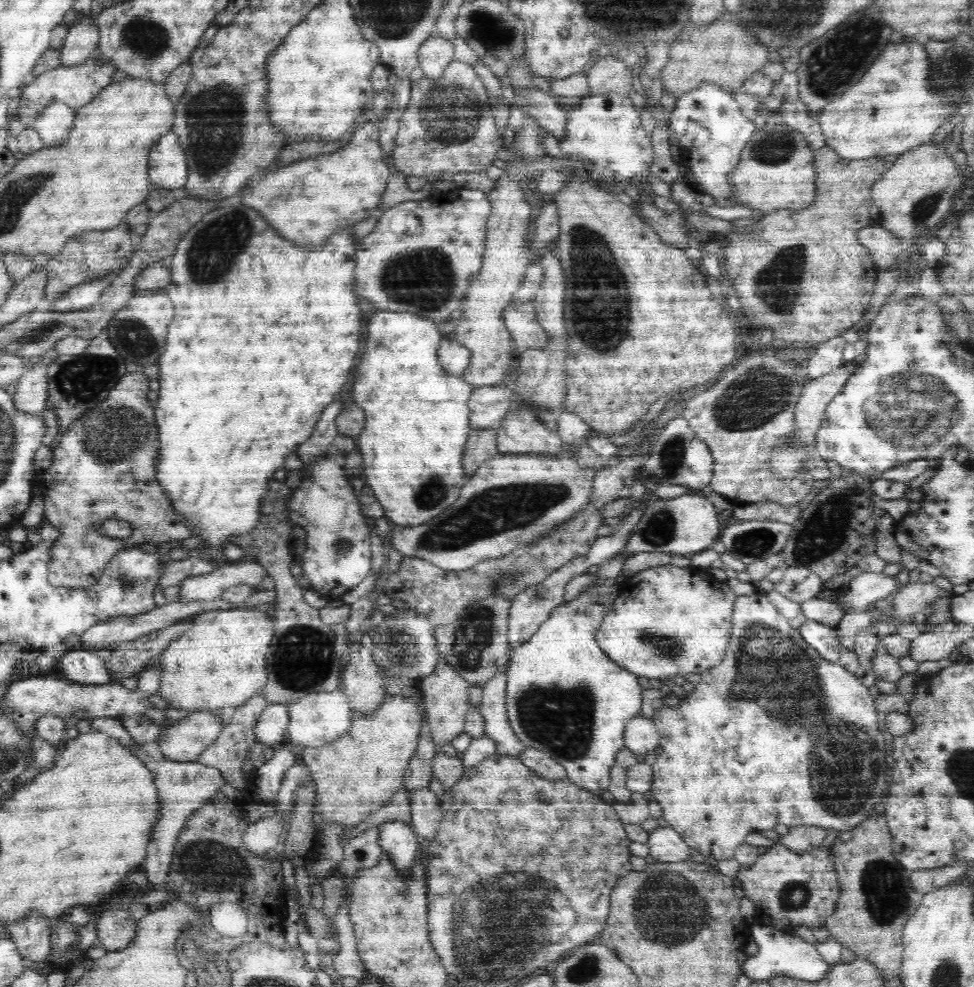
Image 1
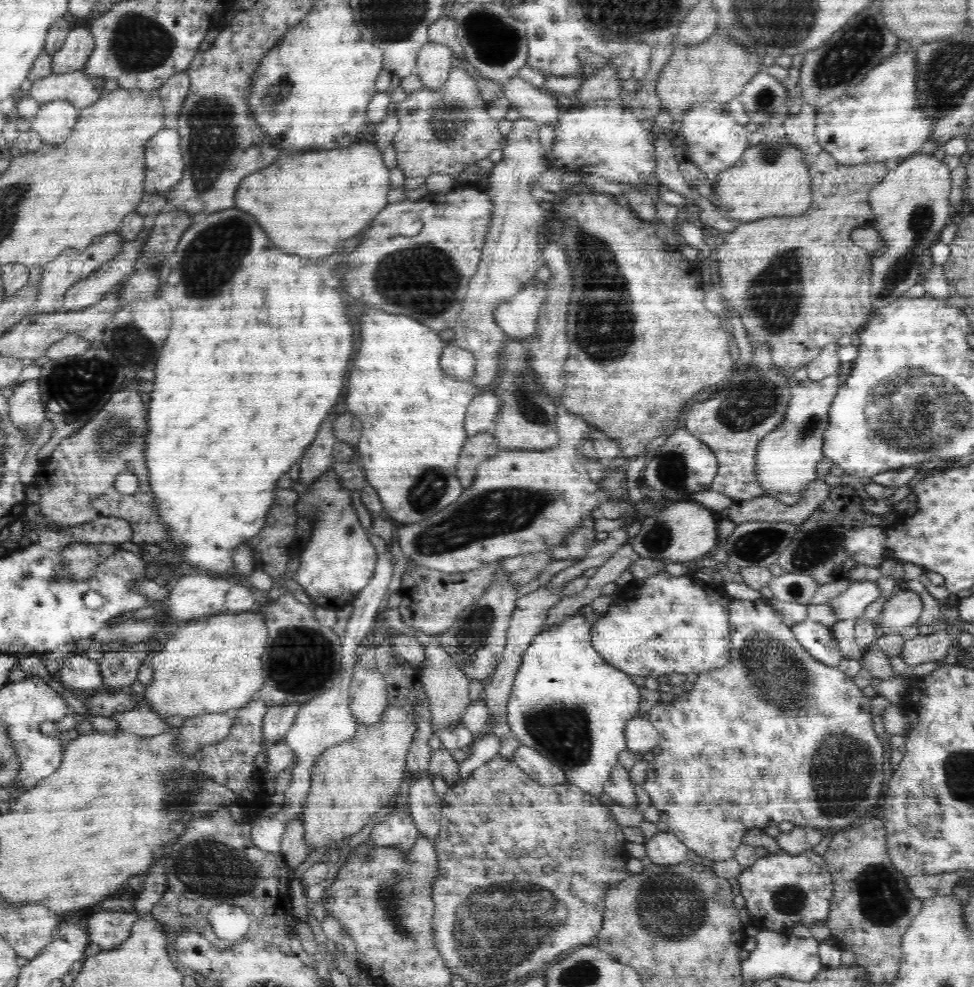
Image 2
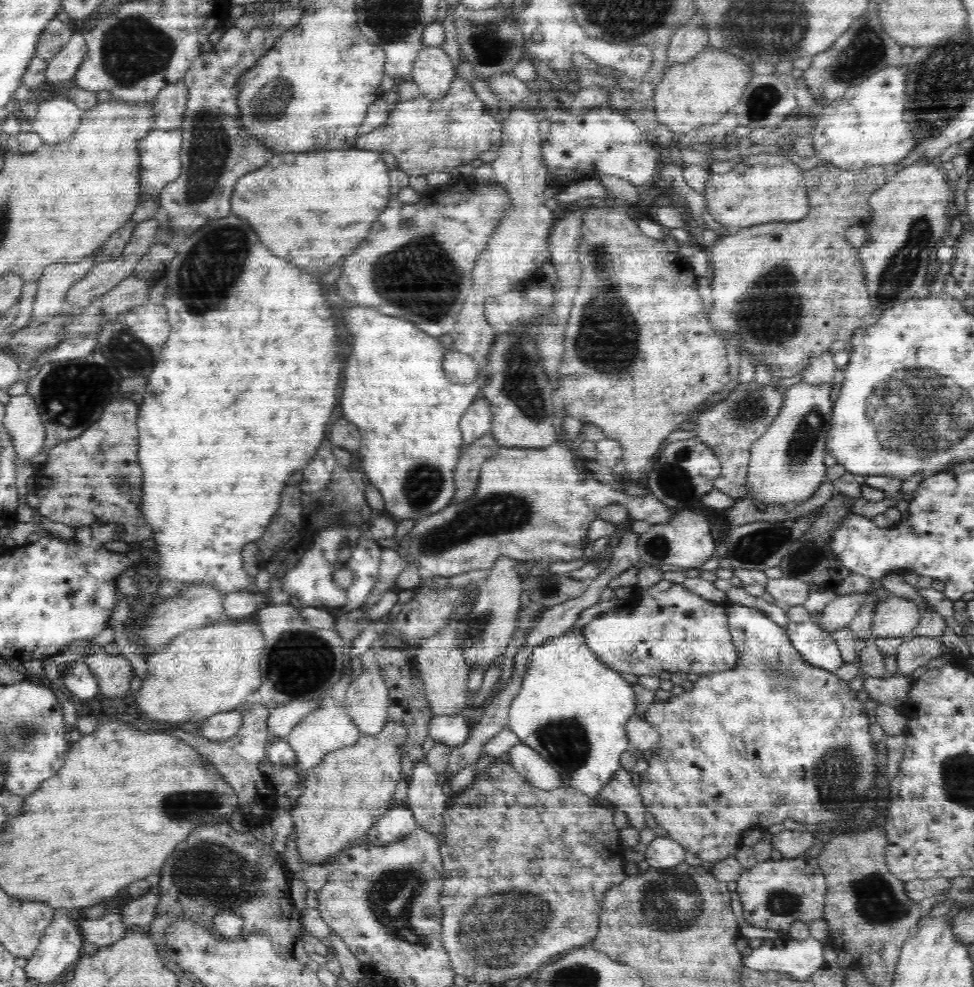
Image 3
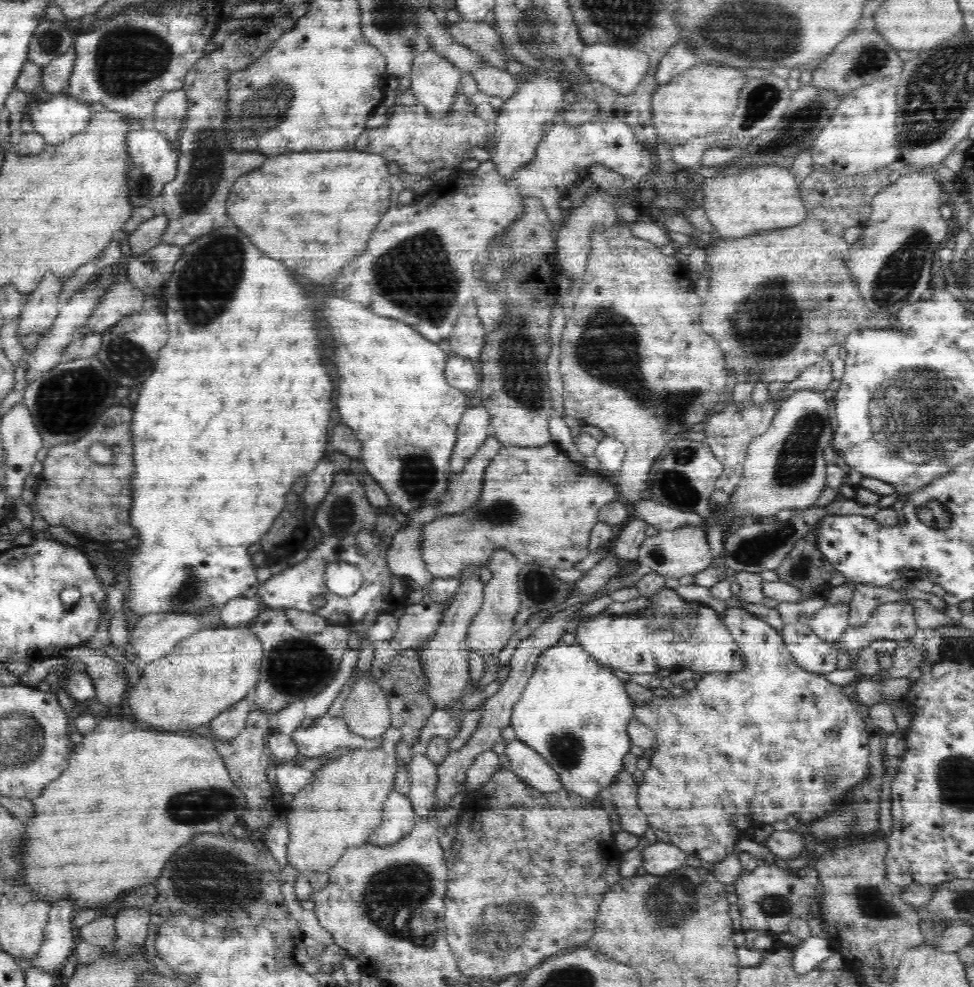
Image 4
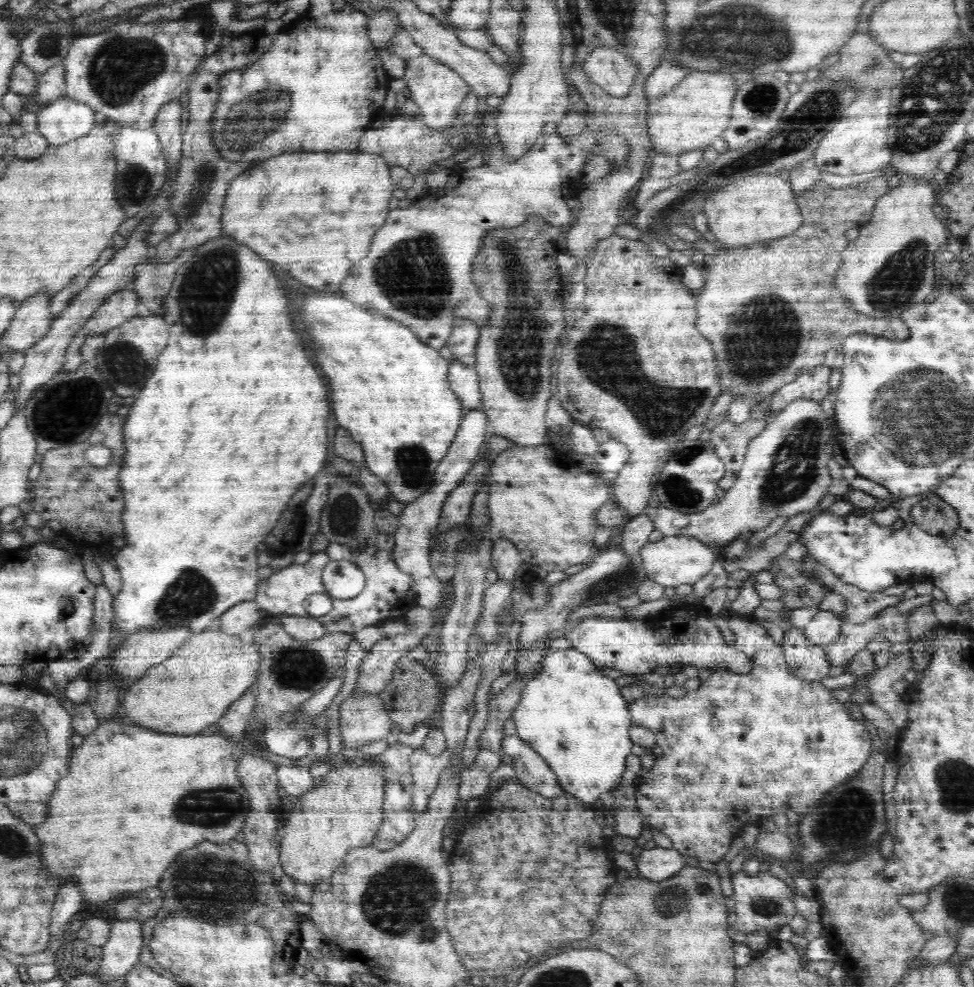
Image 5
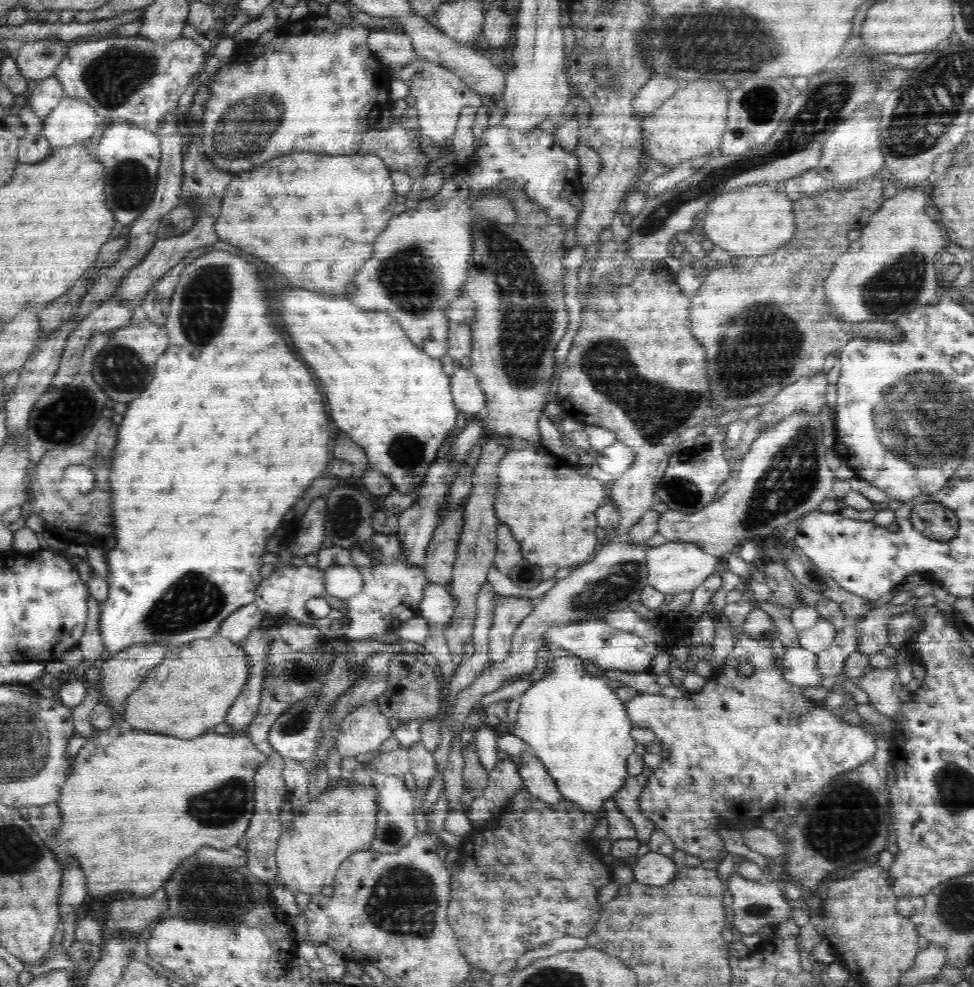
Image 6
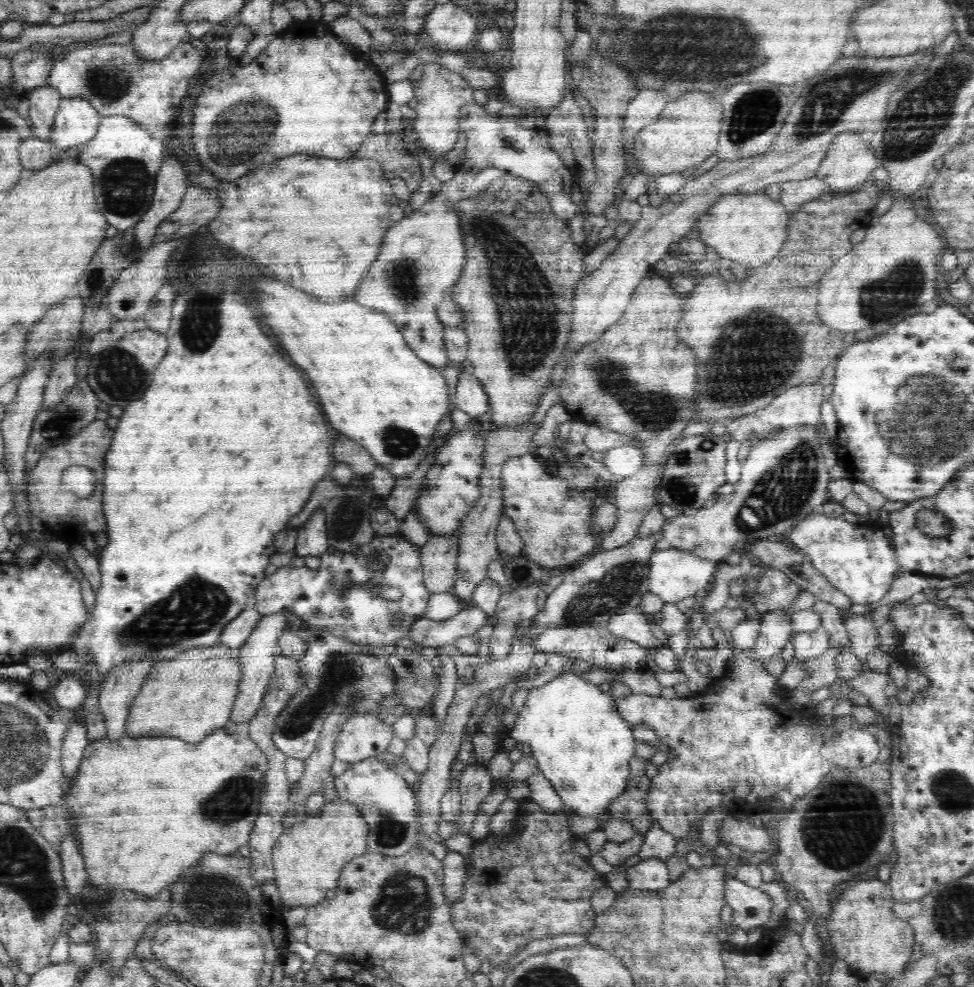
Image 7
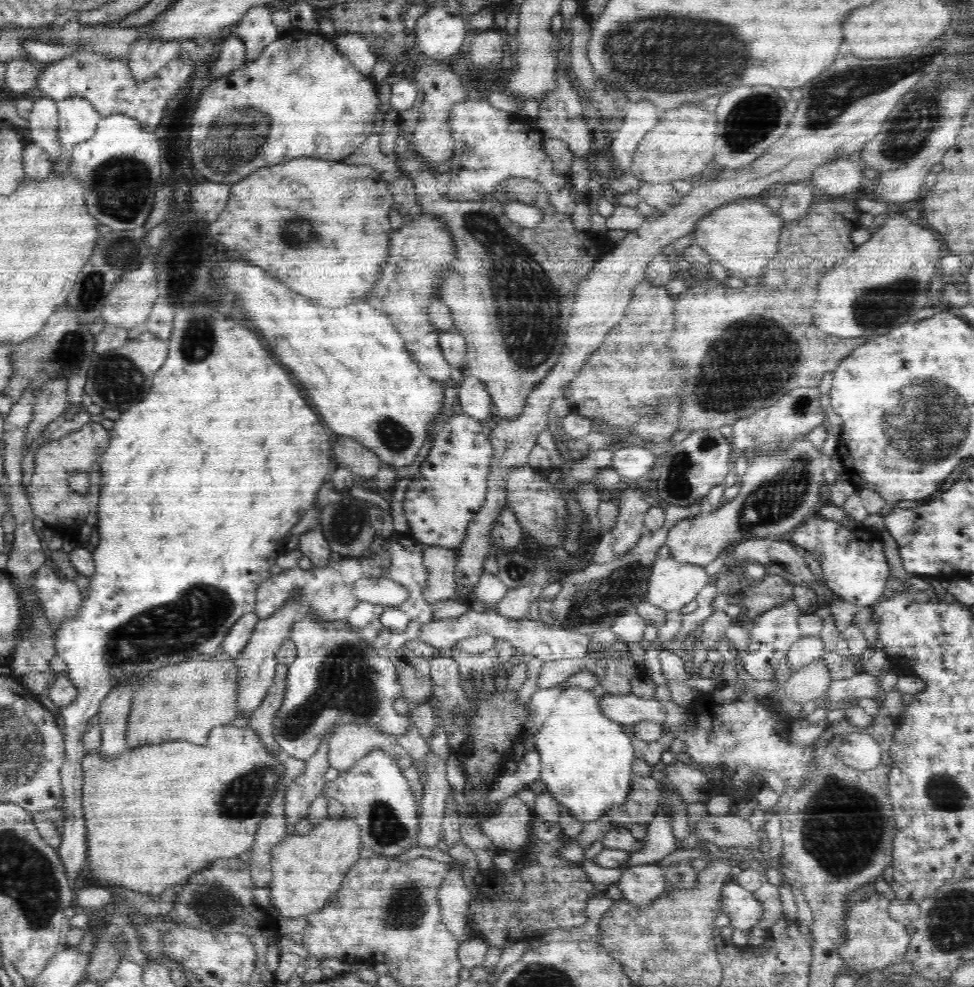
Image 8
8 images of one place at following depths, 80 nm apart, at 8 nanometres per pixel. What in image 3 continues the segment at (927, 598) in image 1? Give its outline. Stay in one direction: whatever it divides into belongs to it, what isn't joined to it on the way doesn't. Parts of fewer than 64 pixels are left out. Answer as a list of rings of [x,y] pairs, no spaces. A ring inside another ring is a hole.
[[[895,593],[875,609],[870,638],[901,638],[915,631],[920,620],[920,611],[916,603]]]

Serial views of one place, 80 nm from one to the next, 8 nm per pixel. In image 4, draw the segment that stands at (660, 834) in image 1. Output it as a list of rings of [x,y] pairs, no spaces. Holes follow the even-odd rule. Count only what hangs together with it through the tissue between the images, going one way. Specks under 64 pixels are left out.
[[[657,841],[644,848],[642,858],[647,874],[661,876],[685,866],[688,854],[671,842]]]

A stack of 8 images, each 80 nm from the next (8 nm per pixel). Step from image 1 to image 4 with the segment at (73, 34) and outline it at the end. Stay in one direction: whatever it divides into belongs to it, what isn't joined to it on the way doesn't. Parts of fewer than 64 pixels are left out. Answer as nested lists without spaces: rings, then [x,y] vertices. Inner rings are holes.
[[[75,46],[43,67],[41,86],[48,94],[64,93],[75,63]]]

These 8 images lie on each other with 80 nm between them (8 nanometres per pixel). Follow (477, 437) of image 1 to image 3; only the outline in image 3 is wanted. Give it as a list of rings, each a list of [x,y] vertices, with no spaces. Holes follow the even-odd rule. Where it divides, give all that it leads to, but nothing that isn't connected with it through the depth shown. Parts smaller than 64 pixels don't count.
[[[486,433],[461,450],[459,461],[455,466],[455,495],[451,504],[466,502],[468,498],[474,496],[483,462],[493,458],[500,447],[492,433]]]

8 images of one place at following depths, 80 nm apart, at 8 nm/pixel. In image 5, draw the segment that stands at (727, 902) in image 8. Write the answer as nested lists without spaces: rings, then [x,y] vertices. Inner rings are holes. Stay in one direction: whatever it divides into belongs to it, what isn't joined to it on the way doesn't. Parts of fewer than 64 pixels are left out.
[[[743,871],[731,876],[736,913],[736,930],[741,933],[753,933],[765,928],[769,932],[786,926],[797,913],[792,898],[792,889],[772,872],[760,872],[756,876],[746,875]]]

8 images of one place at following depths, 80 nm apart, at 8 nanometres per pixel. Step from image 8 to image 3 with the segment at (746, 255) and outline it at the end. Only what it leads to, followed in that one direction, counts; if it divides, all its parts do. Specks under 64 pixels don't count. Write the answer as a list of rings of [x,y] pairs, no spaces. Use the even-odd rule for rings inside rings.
[[[759,154],[740,161],[727,174],[712,174],[706,190],[707,211],[725,228],[725,234],[766,222],[797,222],[808,216],[805,173],[785,156]]]

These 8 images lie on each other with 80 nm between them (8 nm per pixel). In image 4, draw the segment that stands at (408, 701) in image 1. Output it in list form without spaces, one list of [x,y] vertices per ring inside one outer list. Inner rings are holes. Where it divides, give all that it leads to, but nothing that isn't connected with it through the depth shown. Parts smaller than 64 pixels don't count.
[[[392,727],[380,738],[380,748],[376,750],[353,750],[350,749],[348,753],[334,759],[333,761],[327,761],[327,763],[320,767],[318,770],[312,774],[312,782],[308,786],[304,786],[298,794],[286,799],[289,804],[289,813],[287,814],[288,819],[288,830],[289,830],[289,840],[287,844],[287,859],[288,865],[294,867],[300,873],[328,873],[342,858],[342,854],[347,848],[354,847],[357,845],[363,845],[368,841],[370,835],[375,832],[378,826],[383,822],[383,808],[384,801],[387,799],[388,793],[394,791],[394,774],[397,772],[397,759],[398,755],[396,753],[396,744],[402,740],[402,734],[400,730]]]

